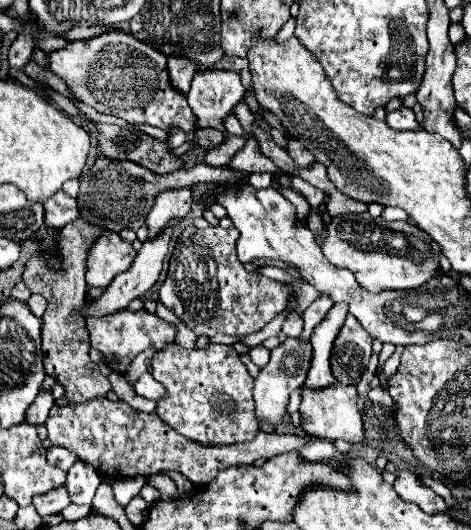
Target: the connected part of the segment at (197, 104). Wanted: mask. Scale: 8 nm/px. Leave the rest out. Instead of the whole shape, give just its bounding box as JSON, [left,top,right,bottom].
[188,72,244,138]

